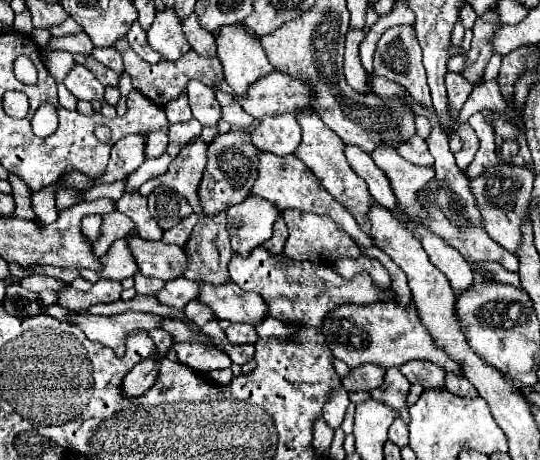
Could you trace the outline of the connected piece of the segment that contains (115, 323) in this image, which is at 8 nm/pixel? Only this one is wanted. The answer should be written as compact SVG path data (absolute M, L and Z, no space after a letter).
M67 311L67 319L69 319L69 323L79 325L89 339L95 339L95 341L111 347L119 359L125 353L123 339L129 331L141 329L143 321L151 321L151 329L159 329L161 321L163 321L161 315L135 313L135 311L127 311L127 313L119 313L119 315L111 315L111 317Z

